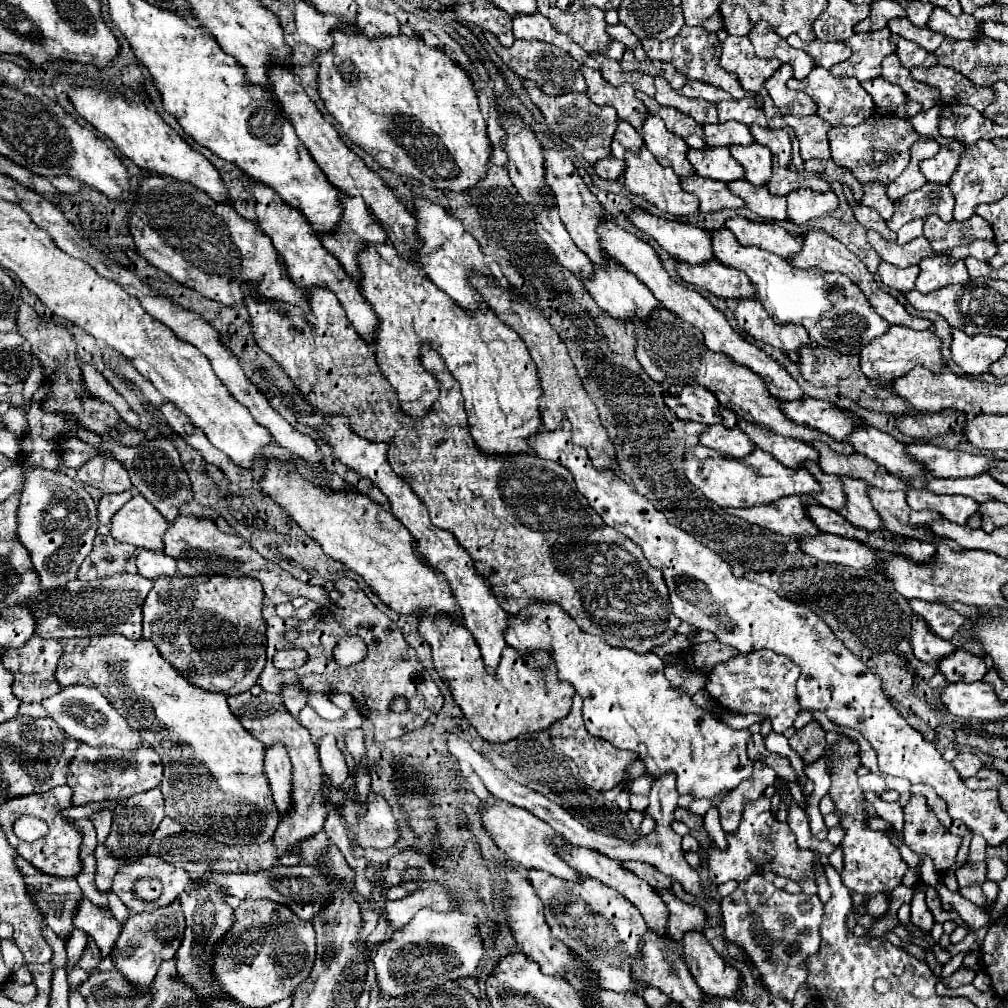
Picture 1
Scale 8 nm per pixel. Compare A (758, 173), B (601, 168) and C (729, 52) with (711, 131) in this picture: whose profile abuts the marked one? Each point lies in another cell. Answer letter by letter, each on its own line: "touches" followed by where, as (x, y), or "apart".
A: touches (742, 144)
B: apart
C: apart

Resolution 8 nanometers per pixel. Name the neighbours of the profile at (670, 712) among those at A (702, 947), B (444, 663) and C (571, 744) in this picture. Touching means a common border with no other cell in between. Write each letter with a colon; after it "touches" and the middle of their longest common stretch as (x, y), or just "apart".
A: apart
B: touches (553, 660)
C: touches (609, 741)

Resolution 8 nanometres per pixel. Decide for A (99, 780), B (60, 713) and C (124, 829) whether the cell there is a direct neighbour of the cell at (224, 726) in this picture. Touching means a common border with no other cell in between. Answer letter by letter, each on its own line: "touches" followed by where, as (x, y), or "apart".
A: touches (160, 759)
B: touches (112, 705)
C: touches (164, 809)

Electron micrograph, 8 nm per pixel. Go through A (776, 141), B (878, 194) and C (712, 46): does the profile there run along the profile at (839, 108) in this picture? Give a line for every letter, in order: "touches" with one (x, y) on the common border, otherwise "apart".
A: apart
B: apart
C: apart

